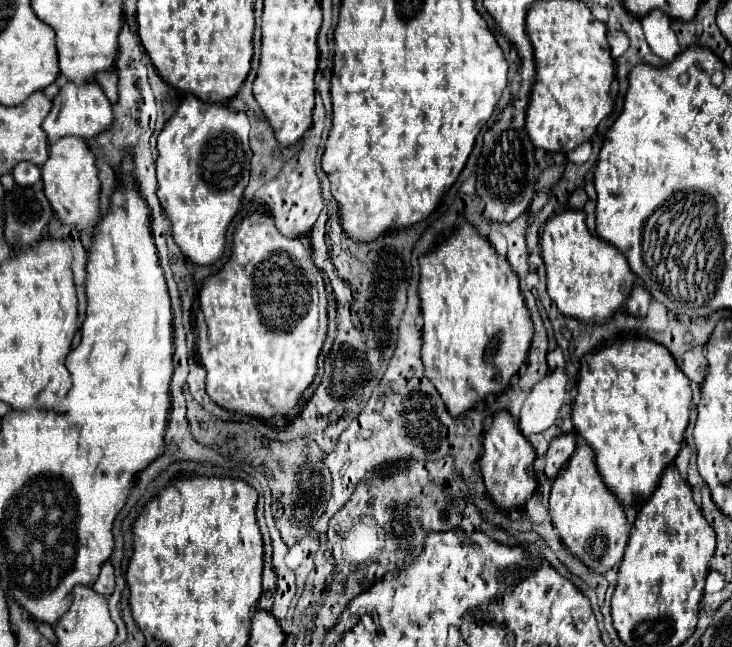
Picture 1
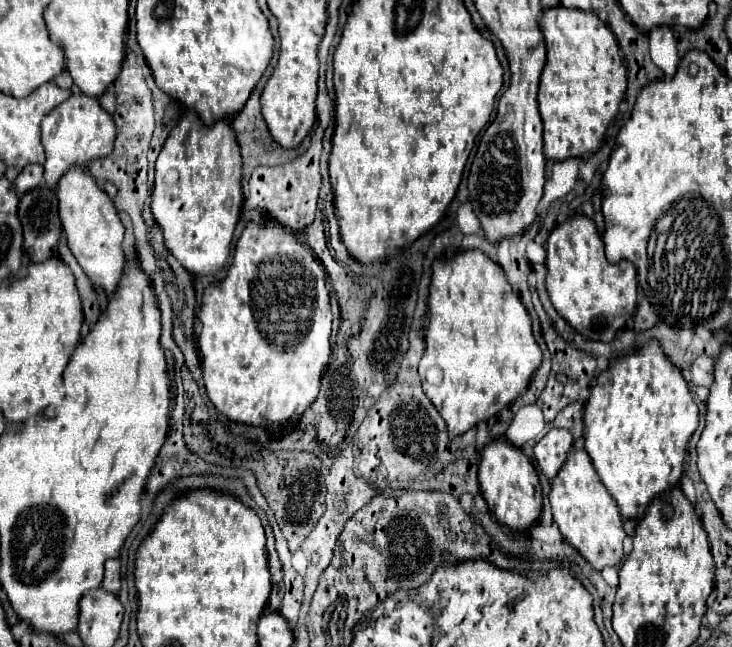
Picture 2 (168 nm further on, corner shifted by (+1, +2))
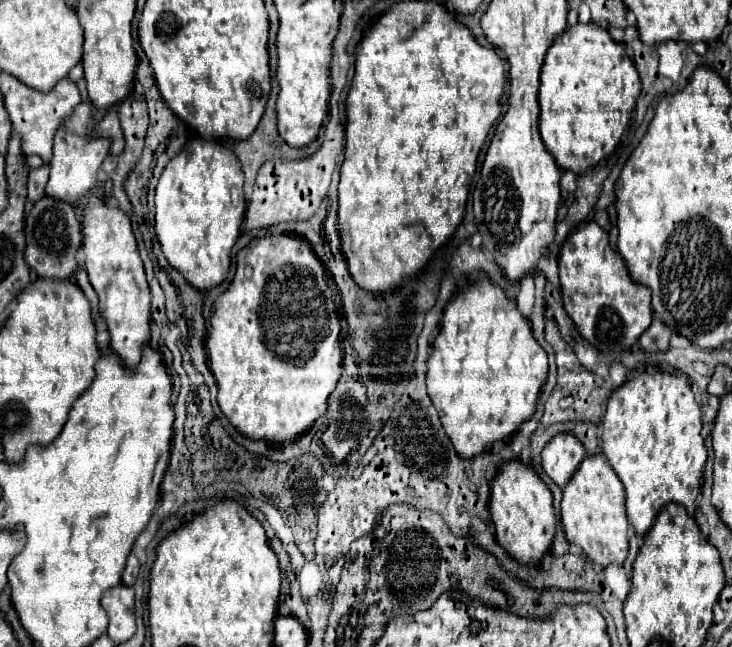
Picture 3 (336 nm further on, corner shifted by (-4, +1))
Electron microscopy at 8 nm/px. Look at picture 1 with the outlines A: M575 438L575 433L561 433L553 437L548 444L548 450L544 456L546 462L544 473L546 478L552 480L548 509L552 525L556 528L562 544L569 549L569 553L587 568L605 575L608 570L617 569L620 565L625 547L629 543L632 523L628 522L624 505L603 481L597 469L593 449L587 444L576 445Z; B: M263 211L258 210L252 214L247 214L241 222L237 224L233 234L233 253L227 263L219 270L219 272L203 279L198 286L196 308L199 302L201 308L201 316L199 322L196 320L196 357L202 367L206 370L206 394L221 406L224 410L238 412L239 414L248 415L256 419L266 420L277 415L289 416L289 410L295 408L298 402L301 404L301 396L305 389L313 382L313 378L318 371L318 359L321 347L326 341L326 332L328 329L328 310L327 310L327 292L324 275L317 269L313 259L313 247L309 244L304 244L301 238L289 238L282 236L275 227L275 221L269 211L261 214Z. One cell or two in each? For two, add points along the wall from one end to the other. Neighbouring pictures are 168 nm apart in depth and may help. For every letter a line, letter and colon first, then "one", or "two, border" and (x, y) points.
A: two, border (576, 445), (572, 454), (551, 479)
B: one

